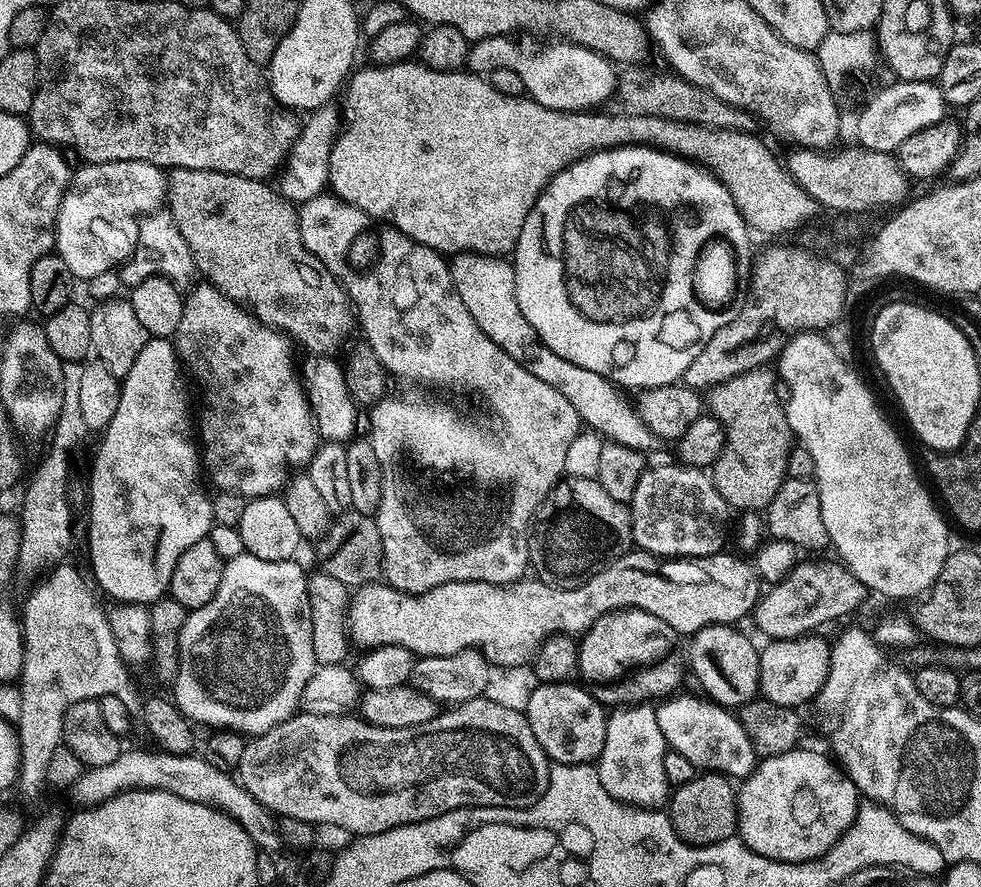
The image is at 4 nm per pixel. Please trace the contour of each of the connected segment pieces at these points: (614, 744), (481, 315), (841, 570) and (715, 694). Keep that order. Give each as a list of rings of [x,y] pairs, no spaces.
[[[631,705],[615,709],[608,716],[606,742],[603,752],[596,762],[599,780],[606,792],[616,801],[629,804],[632,807],[657,809],[667,803],[670,796],[670,785],[663,769],[663,759],[668,751],[665,736],[658,727],[656,711],[651,705]]]
[[[464,250],[451,257],[450,269],[452,289],[456,291],[458,298],[462,298],[462,306],[466,306],[466,310],[470,310],[470,318],[474,318],[474,322],[478,322],[478,330],[482,330],[482,334],[486,334],[486,338],[490,338],[490,342],[494,342],[494,346],[498,346],[506,354],[510,354],[510,358],[514,358],[514,362],[518,362],[518,366],[522,366],[522,370],[530,370],[530,374],[534,374],[534,378],[542,378],[542,382],[546,382],[546,386],[554,386],[554,390],[558,390],[558,394],[562,394],[562,398],[566,398],[566,402],[570,402],[570,406],[574,406],[581,421],[591,431],[603,437],[605,441],[625,444],[645,454],[651,453],[651,448],[658,444],[658,437],[641,422],[639,416],[629,405],[627,408],[616,397],[617,389],[612,382],[602,374],[594,374],[594,370],[586,370],[551,352],[541,342],[540,335],[534,330],[534,326],[530,326],[530,322],[526,322],[526,314],[522,314],[522,310],[518,306],[514,270],[507,259],[498,256],[484,256],[481,252]]]
[[[801,559],[782,578],[782,582],[771,585],[768,593],[757,599],[754,609],[756,628],[762,635],[768,636],[769,641],[785,639],[784,628],[789,628],[789,633],[806,634],[811,630],[820,630],[823,624],[836,620],[839,616],[848,616],[867,596],[870,589],[865,584],[858,582],[854,574],[843,563],[832,560],[807,560]]]
[[[707,624],[704,628],[691,633],[686,644],[686,664],[696,675],[698,683],[704,687],[703,695],[707,699],[721,706],[739,706],[753,699],[758,692],[758,648],[752,645],[752,640],[744,632],[739,632],[739,627],[730,624]]]

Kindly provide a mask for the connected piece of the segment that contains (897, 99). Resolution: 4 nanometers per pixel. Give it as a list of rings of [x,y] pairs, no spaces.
[[[902,80],[891,83],[886,85],[881,92],[874,93],[869,98],[868,105],[856,116],[856,125],[853,126],[852,132],[856,135],[855,143],[861,148],[895,153],[902,146],[902,142],[906,142],[906,138],[910,138],[910,134],[945,117],[946,105],[939,87],[935,83],[926,80]]]

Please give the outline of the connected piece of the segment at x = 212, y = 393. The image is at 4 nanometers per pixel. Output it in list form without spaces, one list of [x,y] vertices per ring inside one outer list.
[[[200,282],[192,293],[184,296],[182,320],[178,322],[174,337],[174,353],[183,371],[190,380],[192,375],[200,391],[198,456],[207,479],[209,476],[221,493],[232,492],[239,498],[275,497],[289,483],[288,468],[303,469],[322,443],[292,348],[293,341],[284,332],[264,323],[254,311],[241,301],[232,300],[212,283]]]

